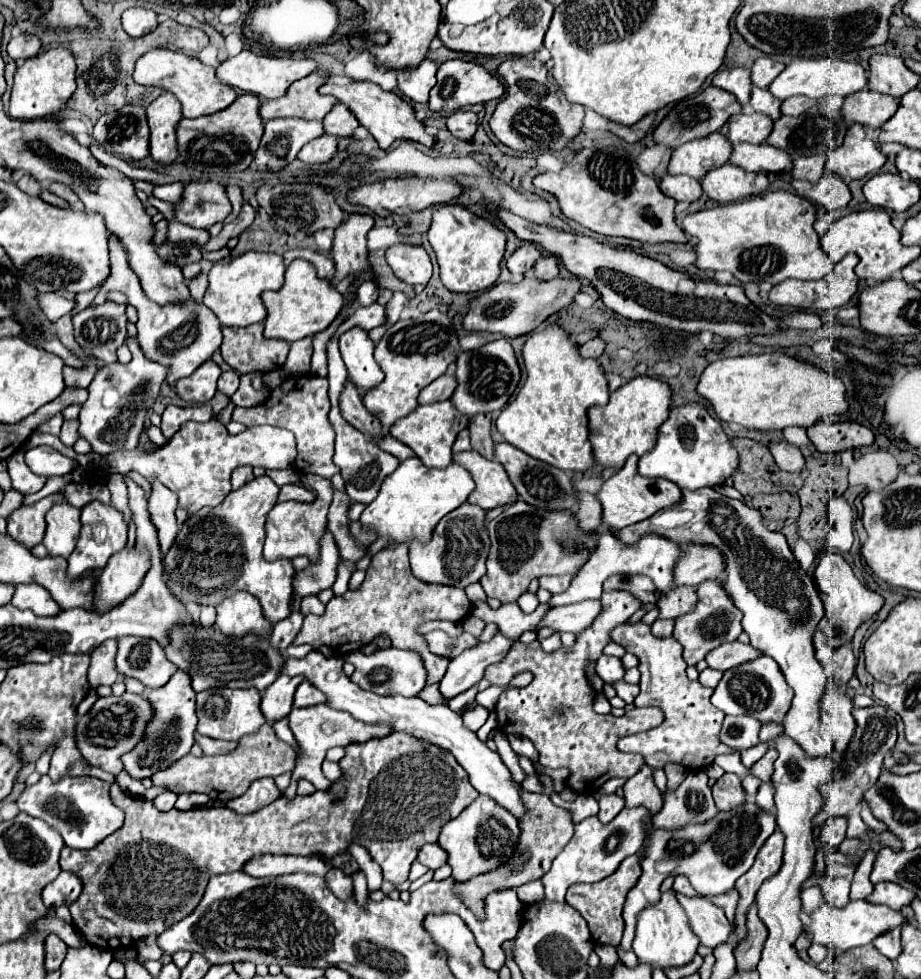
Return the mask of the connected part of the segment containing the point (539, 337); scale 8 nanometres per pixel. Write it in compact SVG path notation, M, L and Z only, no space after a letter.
M557 326L533 334L523 346L523 358L527 380L501 410L495 422L497 430L505 442L549 466L565 472L587 472L595 464L589 442L587 408L609 400L607 380L599 370L599 362L581 358L577 346L567 338L567 332Z

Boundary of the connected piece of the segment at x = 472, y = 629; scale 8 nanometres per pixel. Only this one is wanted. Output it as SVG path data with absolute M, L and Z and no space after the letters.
M467 614L467 616L461 620L461 626L463 626L465 632L469 632L469 634L473 634L473 636L479 636L479 634L483 632L483 628L485 628L485 622L479 620L479 618L473 616L473 614Z

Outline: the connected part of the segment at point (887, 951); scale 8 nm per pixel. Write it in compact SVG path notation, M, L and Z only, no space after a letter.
M893 928L891 932L887 932L881 938L875 938L873 940L873 946L883 956L889 956L891 962L895 962L899 958L899 954L901 954L901 938L899 938L899 932L901 932L901 928Z

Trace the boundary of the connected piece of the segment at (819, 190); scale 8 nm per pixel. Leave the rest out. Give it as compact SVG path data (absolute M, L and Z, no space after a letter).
M825 170L823 178L819 182L805 182L805 180L793 180L791 182L795 188L795 192L811 202L823 204L829 212L835 212L843 206L849 204L851 200L851 190L845 184L843 178L837 178L837 174L829 174L829 170Z

